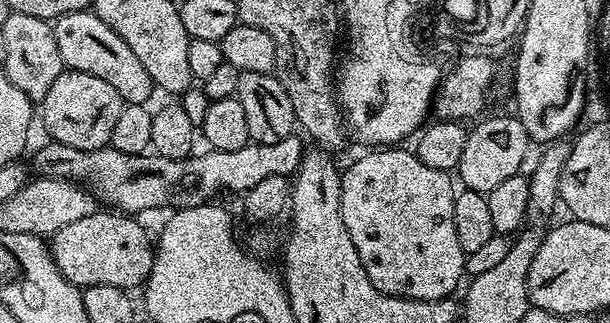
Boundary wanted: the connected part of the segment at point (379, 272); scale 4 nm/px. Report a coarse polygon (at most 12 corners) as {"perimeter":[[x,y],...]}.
{"perimeter":[[383,146],[341,176],[365,274],[442,300],[465,276],[456,185]]}

